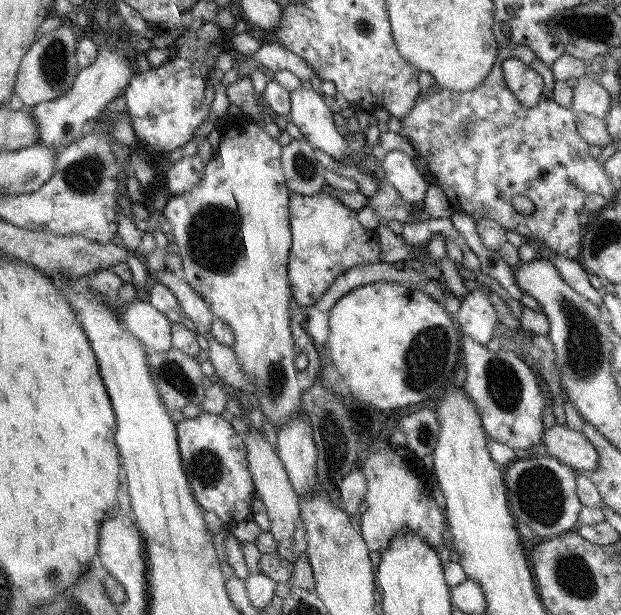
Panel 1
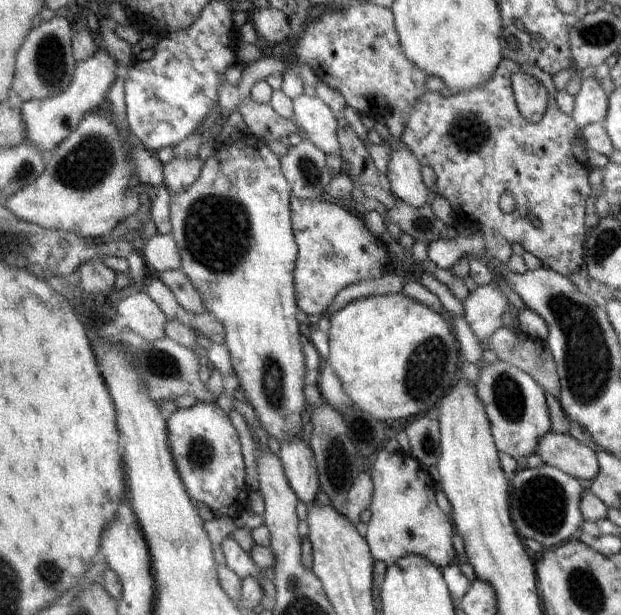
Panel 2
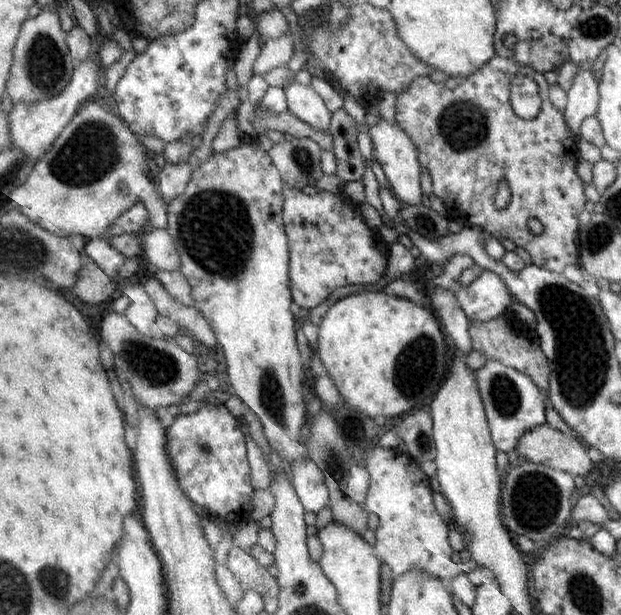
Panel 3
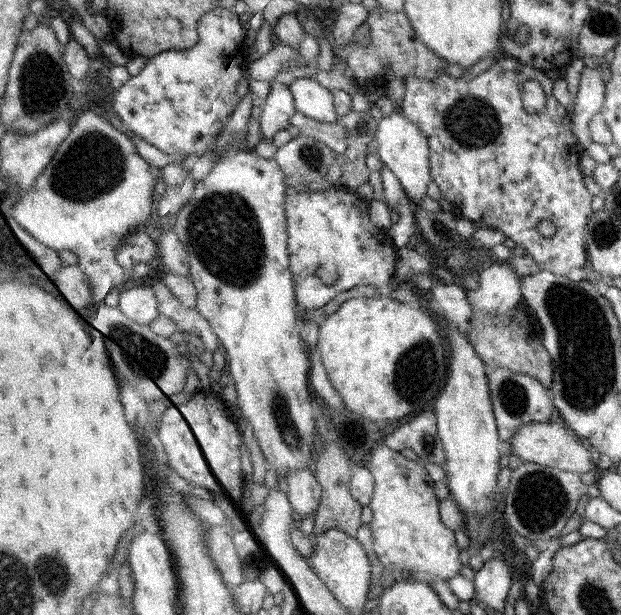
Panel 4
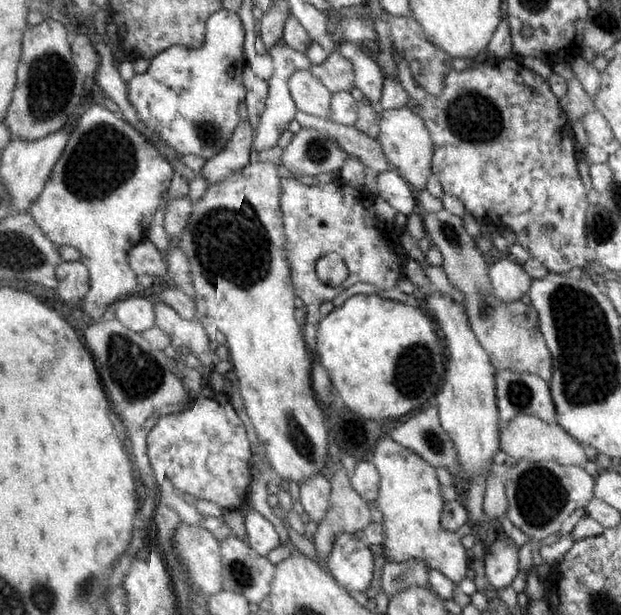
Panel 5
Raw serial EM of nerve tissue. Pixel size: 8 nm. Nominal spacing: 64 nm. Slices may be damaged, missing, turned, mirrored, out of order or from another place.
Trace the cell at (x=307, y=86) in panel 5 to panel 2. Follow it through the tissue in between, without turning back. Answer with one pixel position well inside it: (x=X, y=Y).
(x=315, y=120)

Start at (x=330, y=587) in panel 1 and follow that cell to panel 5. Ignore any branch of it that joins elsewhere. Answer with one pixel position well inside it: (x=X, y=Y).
(x=351, y=563)

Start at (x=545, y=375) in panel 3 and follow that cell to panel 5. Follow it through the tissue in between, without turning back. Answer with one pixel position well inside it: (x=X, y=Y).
(x=511, y=333)

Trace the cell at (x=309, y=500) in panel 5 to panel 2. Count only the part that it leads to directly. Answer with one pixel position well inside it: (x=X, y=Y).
(x=297, y=459)

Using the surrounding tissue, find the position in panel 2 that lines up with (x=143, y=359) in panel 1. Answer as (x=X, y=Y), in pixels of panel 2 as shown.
(x=139, y=350)

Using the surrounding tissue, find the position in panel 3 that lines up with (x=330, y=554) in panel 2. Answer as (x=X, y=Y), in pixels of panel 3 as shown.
(x=336, y=559)

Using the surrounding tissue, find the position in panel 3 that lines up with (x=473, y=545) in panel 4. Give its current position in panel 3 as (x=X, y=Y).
(x=468, y=544)

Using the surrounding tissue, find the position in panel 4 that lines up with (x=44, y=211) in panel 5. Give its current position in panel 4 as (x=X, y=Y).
(x=36, y=215)

